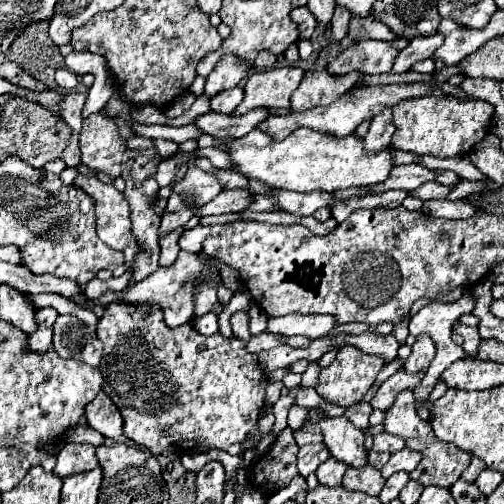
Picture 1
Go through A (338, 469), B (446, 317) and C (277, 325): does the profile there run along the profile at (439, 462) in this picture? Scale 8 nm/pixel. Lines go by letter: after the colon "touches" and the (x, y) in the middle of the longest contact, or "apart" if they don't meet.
A: apart
B: touches (413, 397)
C: apart

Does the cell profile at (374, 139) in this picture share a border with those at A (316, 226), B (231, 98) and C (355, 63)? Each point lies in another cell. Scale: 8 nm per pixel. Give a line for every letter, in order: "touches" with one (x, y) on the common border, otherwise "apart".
A: apart
B: apart
C: apart

